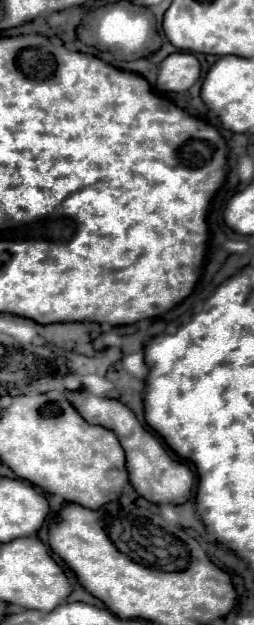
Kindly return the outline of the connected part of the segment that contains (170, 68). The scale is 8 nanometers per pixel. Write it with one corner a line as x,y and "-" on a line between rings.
174,52
164,60
158,72
158,90
162,92
186,92
202,74
198,58
190,52

